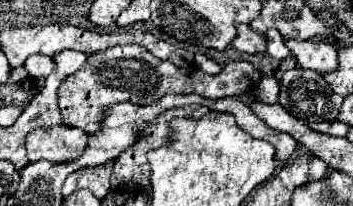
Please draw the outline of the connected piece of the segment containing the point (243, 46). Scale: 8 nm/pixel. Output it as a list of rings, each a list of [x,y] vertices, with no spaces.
[[[240,23],[236,25],[236,39],[232,41],[232,47],[242,53],[266,53],[266,37],[262,33],[254,33],[248,25]]]

